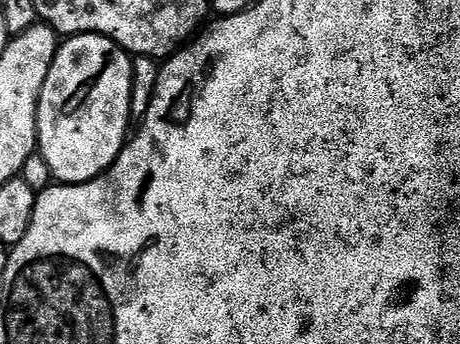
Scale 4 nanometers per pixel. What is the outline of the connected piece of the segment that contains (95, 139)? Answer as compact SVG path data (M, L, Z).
M85 32L83 36L71 36L61 41L56 58L48 70L48 78L42 87L42 93L38 99L38 147L37 151L48 162L51 177L60 184L83 184L89 180L95 180L114 164L114 159L122 152L128 140L126 127L132 123L130 114L130 95L132 94L132 56L116 42L112 42L106 36L98 36L95 32Z

